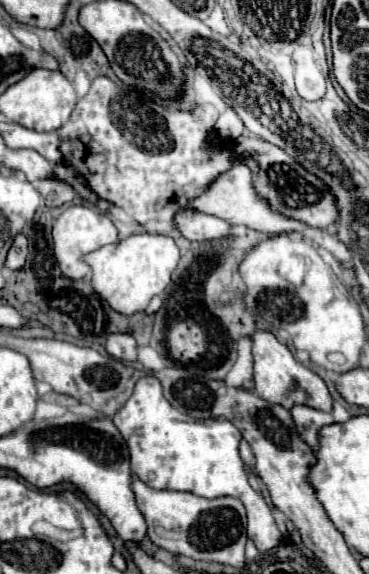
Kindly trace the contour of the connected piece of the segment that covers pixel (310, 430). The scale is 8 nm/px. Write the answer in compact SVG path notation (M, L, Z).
M295 406L291 410L293 420L297 424L297 430L301 434L301 438L313 448L317 450L319 446L319 430L327 424L335 424L333 416L315 408L307 408L307 406Z

